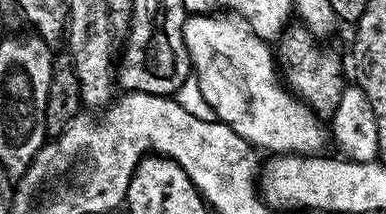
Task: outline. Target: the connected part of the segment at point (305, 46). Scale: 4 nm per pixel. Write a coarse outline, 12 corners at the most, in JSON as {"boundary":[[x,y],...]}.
{"boundary":[[304,25],[275,46],[284,81],[318,119],[347,85],[341,58]]}

